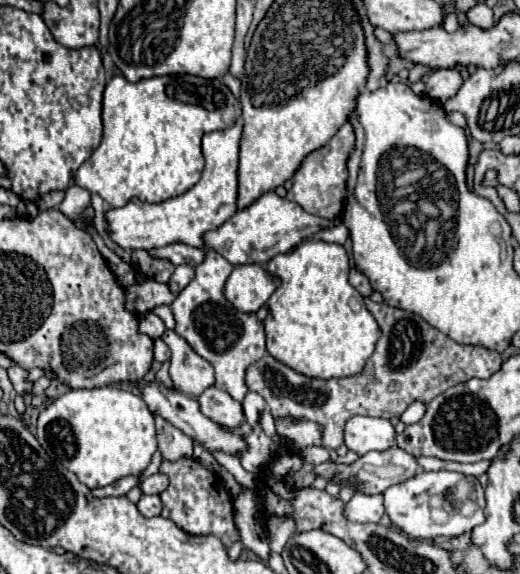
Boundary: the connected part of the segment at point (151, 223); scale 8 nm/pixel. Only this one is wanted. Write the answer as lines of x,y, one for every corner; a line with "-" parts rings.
232,125
228,129
222,131
212,131
206,133
202,137
202,153
204,153
204,171
200,181
190,187
186,193
166,199
162,203
150,205
150,203
142,203
140,199
130,199
124,207
110,207
108,211
104,211
104,219
108,225
108,233
110,239
114,243
118,243
124,249
136,251
136,249
156,249
156,247
164,247
170,243
186,243
186,245
204,245
202,243
202,235
210,229
218,229
226,219
230,219
236,213
236,201
238,201
238,147
240,147
240,133
242,127
240,125

